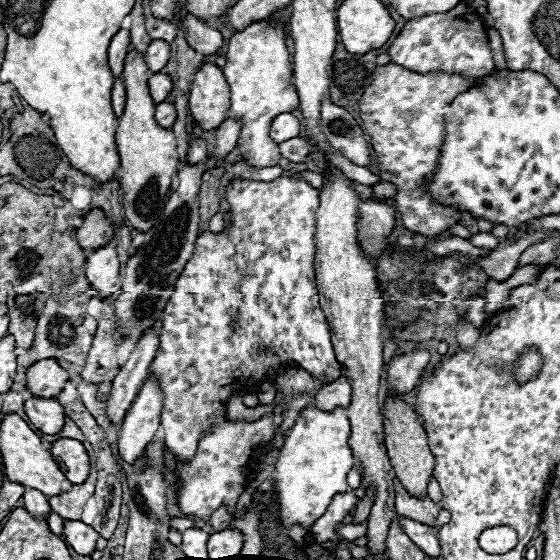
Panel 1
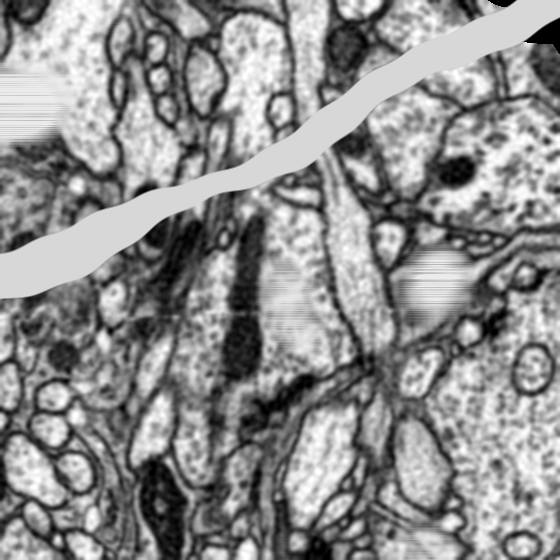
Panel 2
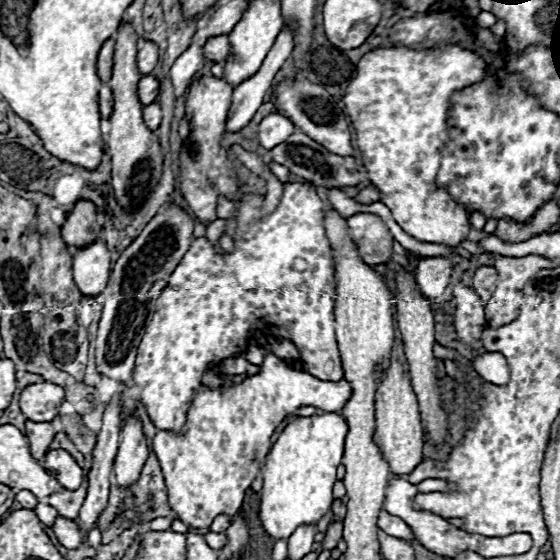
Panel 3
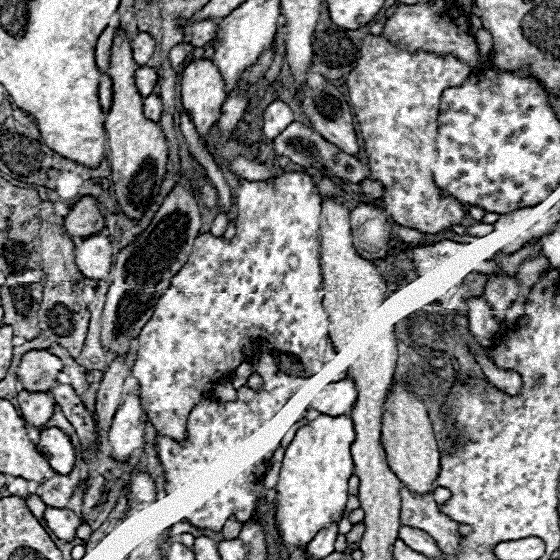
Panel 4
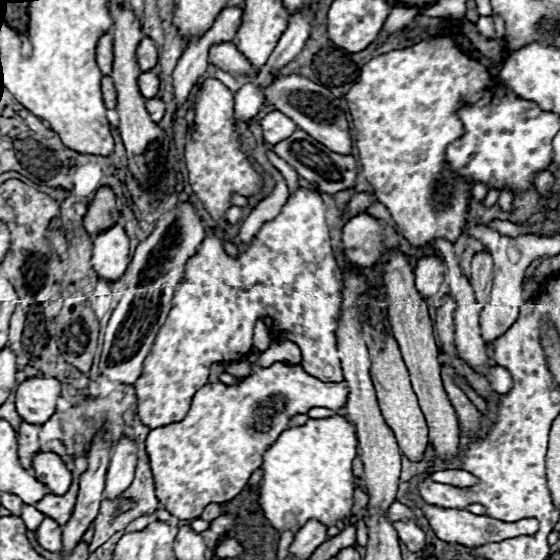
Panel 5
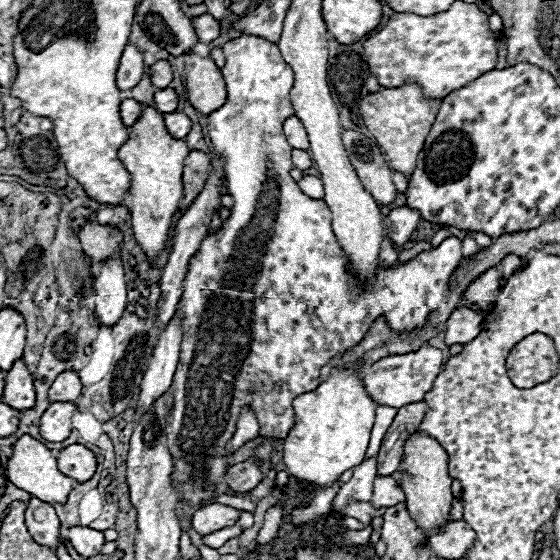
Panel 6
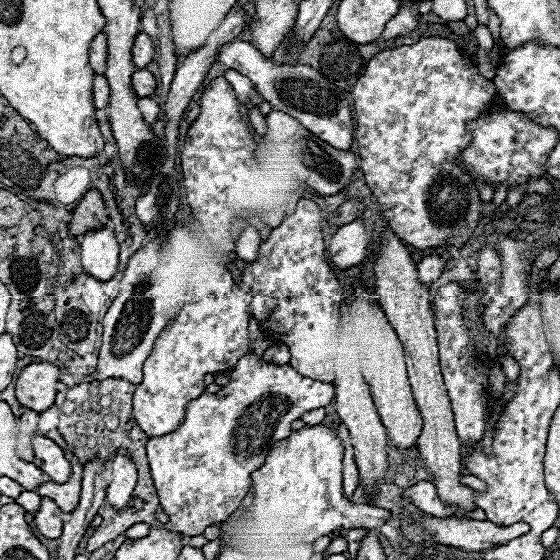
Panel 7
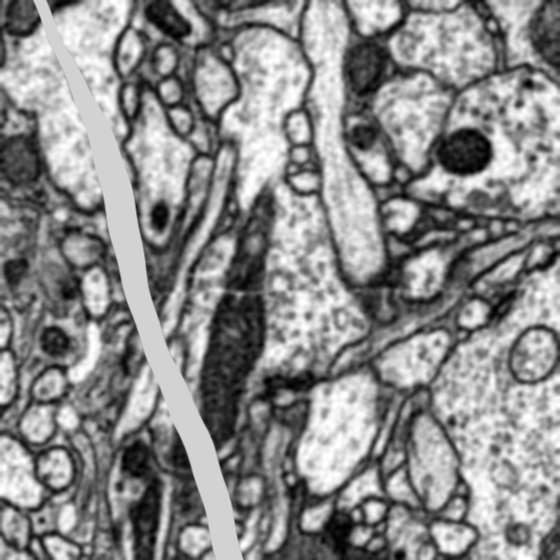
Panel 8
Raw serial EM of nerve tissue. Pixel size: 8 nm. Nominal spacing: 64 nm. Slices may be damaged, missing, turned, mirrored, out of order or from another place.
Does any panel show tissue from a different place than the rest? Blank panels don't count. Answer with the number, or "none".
none

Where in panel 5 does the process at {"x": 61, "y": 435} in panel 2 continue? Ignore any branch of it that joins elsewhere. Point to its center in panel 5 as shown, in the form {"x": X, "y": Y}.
{"x": 29, "y": 434}

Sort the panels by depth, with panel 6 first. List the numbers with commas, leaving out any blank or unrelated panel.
6, 8, 2, 1, 4, 3, 5, 7

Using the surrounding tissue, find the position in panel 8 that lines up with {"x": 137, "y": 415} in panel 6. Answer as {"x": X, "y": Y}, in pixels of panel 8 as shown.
{"x": 124, "y": 424}

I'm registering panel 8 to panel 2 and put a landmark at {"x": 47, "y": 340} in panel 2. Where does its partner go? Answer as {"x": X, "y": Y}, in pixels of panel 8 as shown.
{"x": 39, "y": 324}

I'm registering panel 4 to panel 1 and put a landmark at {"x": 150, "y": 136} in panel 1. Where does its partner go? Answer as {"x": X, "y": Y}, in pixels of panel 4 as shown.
{"x": 142, "y": 131}

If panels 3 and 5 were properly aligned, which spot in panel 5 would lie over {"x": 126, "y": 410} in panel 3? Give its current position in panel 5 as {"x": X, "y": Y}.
{"x": 127, "y": 409}

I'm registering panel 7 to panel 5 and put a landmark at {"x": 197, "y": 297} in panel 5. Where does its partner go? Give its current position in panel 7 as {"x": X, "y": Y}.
{"x": 191, "y": 308}

